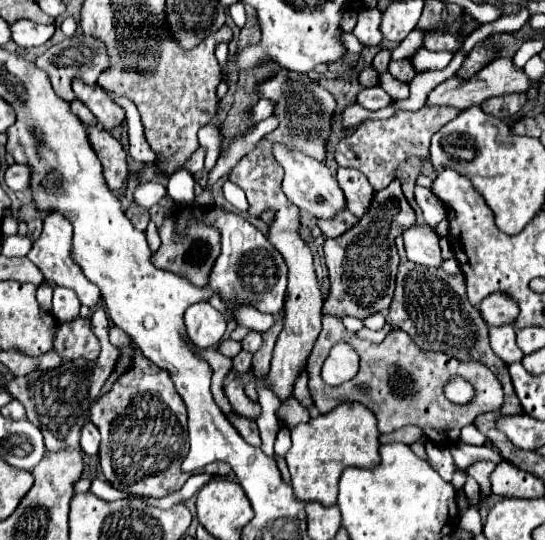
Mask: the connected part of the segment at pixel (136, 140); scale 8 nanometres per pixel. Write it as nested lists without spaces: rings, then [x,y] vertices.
[[[109,93],[109,97],[111,97],[113,101],[117,101],[117,103],[127,111],[127,125],[129,125],[129,155],[133,157],[133,161],[141,161],[141,163],[145,163],[145,165],[153,165],[157,155],[149,149],[149,143],[145,141],[145,135],[143,135],[143,127],[141,127],[141,119],[139,119],[137,107],[135,107],[129,99],[115,97],[113,93]]]

